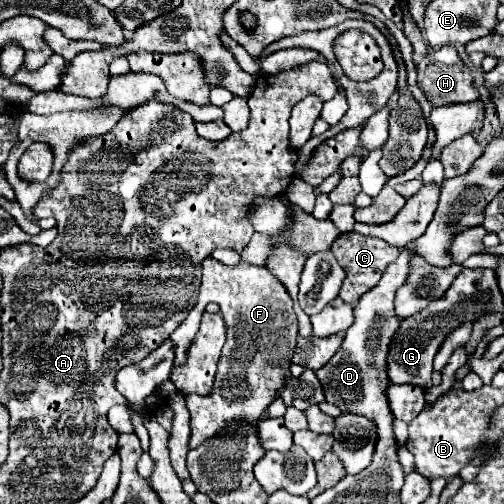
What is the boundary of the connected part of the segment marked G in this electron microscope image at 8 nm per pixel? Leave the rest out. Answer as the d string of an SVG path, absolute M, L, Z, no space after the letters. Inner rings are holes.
M490 268L462 270L442 298L432 300L422 312L414 314L410 318L404 318L400 322L398 332L394 334L394 340L388 350L390 384L418 384L422 388L432 388L432 360L434 360L434 370L442 372L442 368L446 366L454 348L464 346L470 338L472 324L462 324L462 322L474 322L476 318L480 318L482 314L492 312L492 310L494 312L502 310L502 294L496 284L494 270L490 270ZM460 324L462 324L462 328L456 328ZM440 344L442 344L442 348L440 348ZM436 352L438 352L438 356L436 356Z

